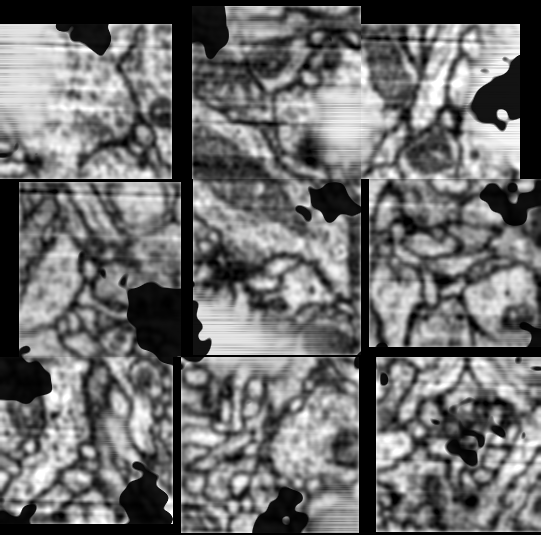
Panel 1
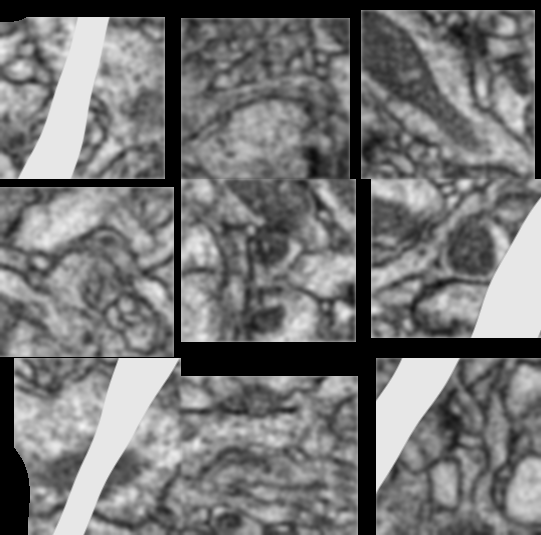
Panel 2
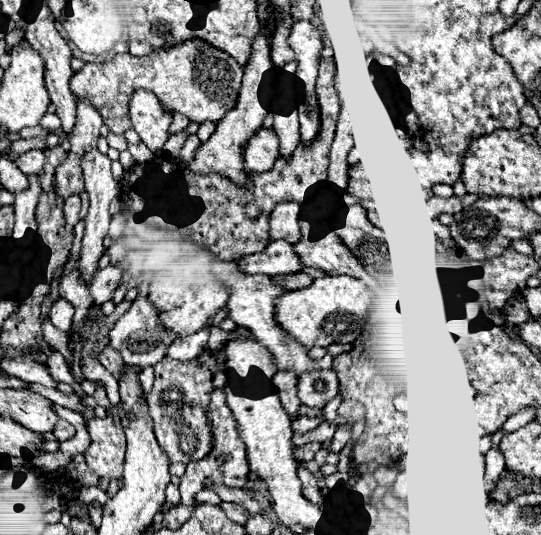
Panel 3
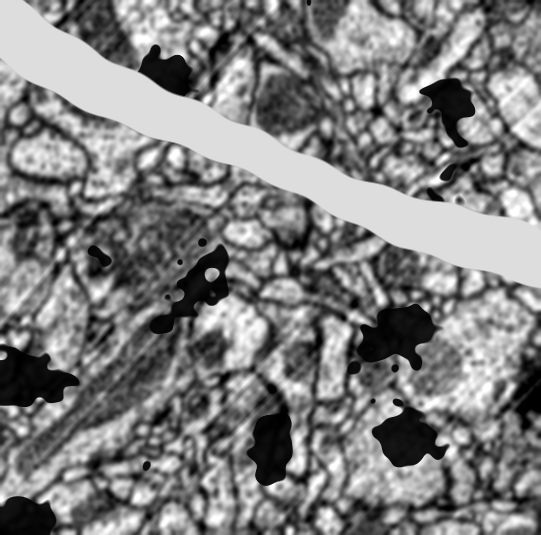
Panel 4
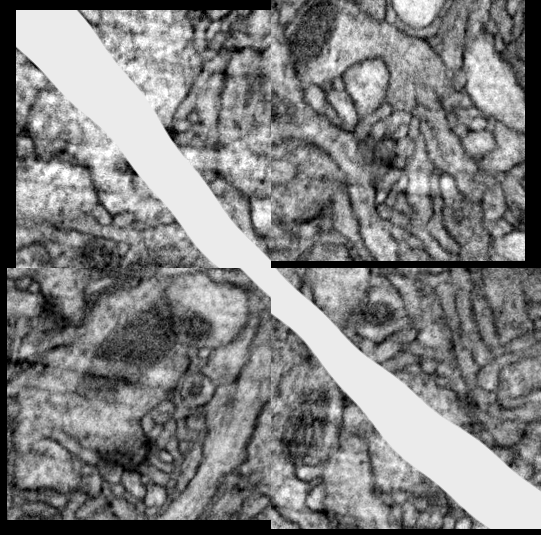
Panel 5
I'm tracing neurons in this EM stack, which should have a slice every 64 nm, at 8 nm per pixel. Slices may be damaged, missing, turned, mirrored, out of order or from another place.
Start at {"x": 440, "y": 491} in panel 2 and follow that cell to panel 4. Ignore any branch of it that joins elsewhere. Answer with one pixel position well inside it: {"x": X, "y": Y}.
{"x": 245, "y": 233}

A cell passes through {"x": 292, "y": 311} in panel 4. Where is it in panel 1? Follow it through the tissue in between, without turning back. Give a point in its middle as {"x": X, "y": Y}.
{"x": 66, "y": 425}

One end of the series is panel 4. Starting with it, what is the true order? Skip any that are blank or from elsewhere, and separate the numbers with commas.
4, 2, 1, 5, 3

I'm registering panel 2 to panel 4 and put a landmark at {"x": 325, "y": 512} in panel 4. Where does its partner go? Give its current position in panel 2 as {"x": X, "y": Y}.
{"x": 326, "y": 388}

